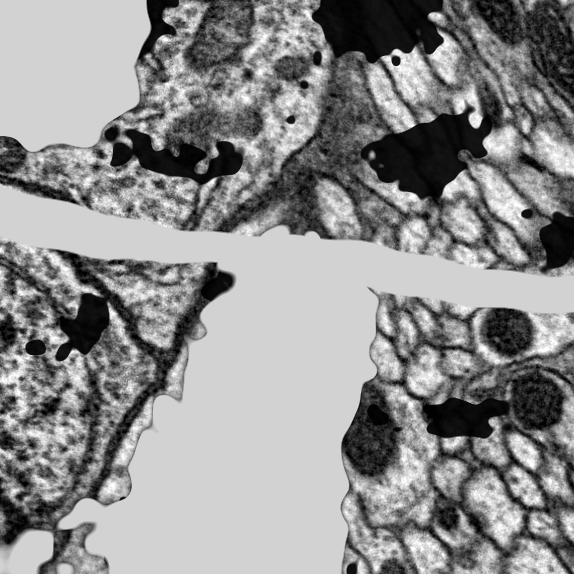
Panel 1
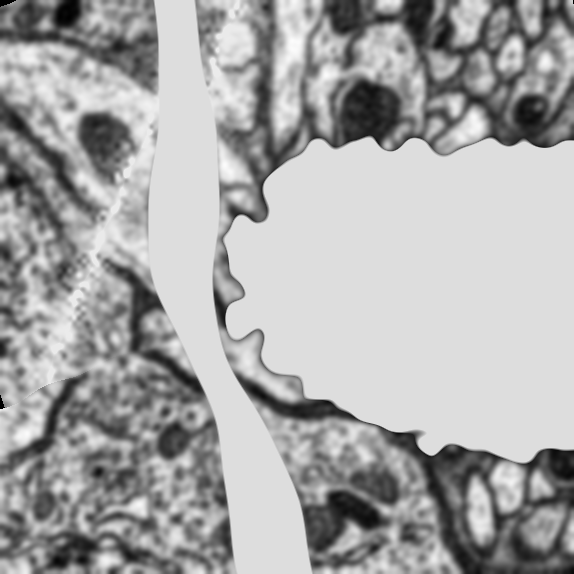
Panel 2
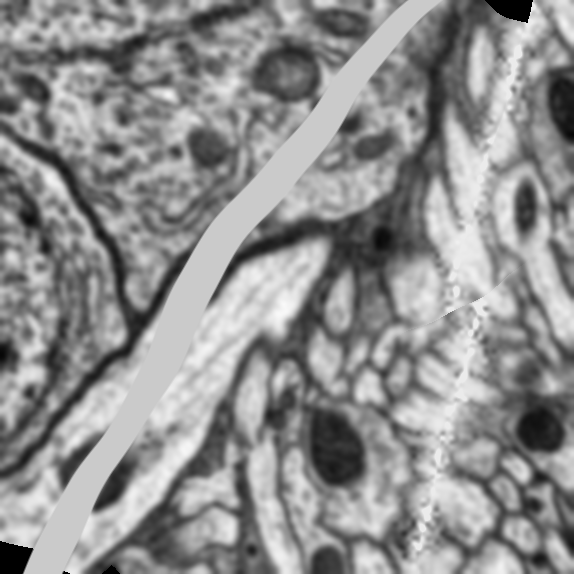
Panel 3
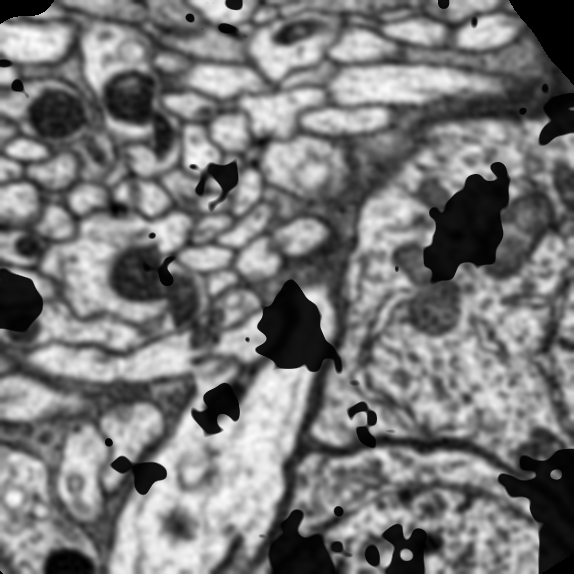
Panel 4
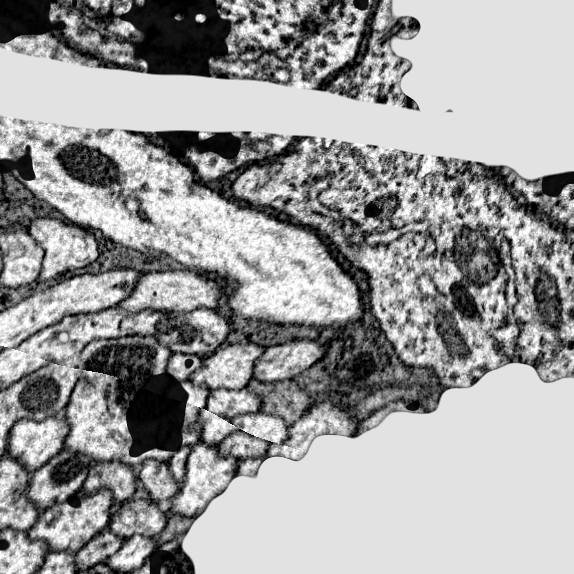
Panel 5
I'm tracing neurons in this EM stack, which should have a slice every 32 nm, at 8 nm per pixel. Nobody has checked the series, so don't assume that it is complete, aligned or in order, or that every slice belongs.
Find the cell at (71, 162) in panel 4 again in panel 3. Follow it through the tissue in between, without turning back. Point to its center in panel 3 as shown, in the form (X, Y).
(477, 455)

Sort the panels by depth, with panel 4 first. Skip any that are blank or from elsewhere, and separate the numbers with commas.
4, 1, 3, 5, 2

